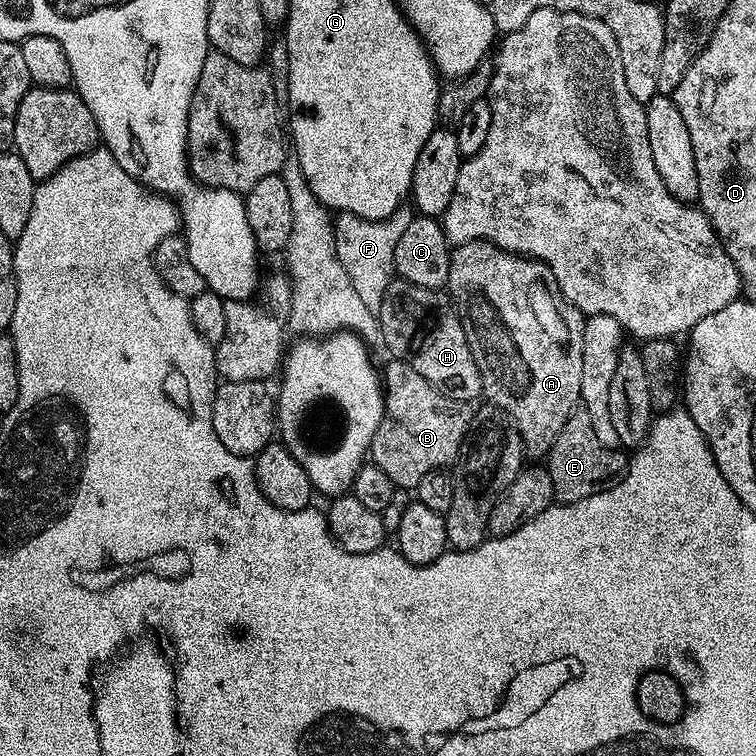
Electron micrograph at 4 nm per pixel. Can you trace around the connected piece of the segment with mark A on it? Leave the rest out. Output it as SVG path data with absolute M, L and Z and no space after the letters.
M475 240L469 244L460 244L451 249L450 270L448 271L448 282L446 292L452 295L451 307L462 322L462 330L466 330L466 342L470 342L470 350L474 354L474 362L478 362L478 370L482 374L482 386L484 387L482 396L487 403L495 408L501 408L516 423L516 428L520 432L520 437L524 443L525 453L529 457L547 457L548 452L554 446L562 426L570 418L572 411L581 403L580 387L582 386L582 370L586 363L584 355L584 324L581 313L577 312L571 304L567 303L560 295L560 287L554 278L554 274L547 266L541 264L539 260L525 258L520 254L513 254L502 250L496 244L489 244L487 240Z

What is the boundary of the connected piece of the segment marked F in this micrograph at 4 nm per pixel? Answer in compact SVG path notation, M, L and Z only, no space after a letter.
M401 206L389 220L367 220L357 216L340 214L335 217L336 253L338 262L342 262L342 270L346 270L358 298L362 298L365 306L379 313L382 297L386 294L386 286L394 279L394 246L398 246L398 238L402 238L402 230L412 221L413 213Z

